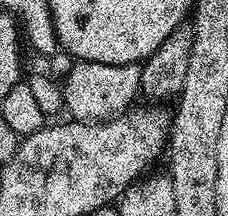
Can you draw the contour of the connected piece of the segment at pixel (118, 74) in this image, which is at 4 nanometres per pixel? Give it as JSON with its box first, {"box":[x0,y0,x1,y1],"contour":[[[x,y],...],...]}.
{"box":[61,61,141,123],"contour":[[[77,61],[74,67],[66,73],[61,88],[64,99],[64,110],[68,118],[83,123],[100,123],[124,115],[134,106],[141,90],[141,68],[138,64],[103,65],[88,61]]]}

